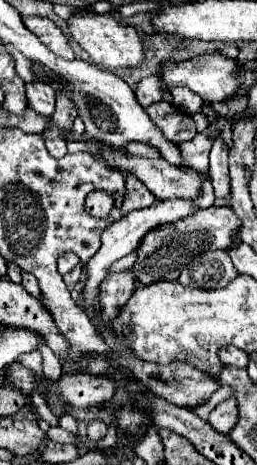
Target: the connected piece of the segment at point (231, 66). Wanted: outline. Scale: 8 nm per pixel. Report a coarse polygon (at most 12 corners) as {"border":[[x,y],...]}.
{"border":[[224,55],[164,61],[166,87],[188,87],[204,101],[238,91],[236,61]]}

